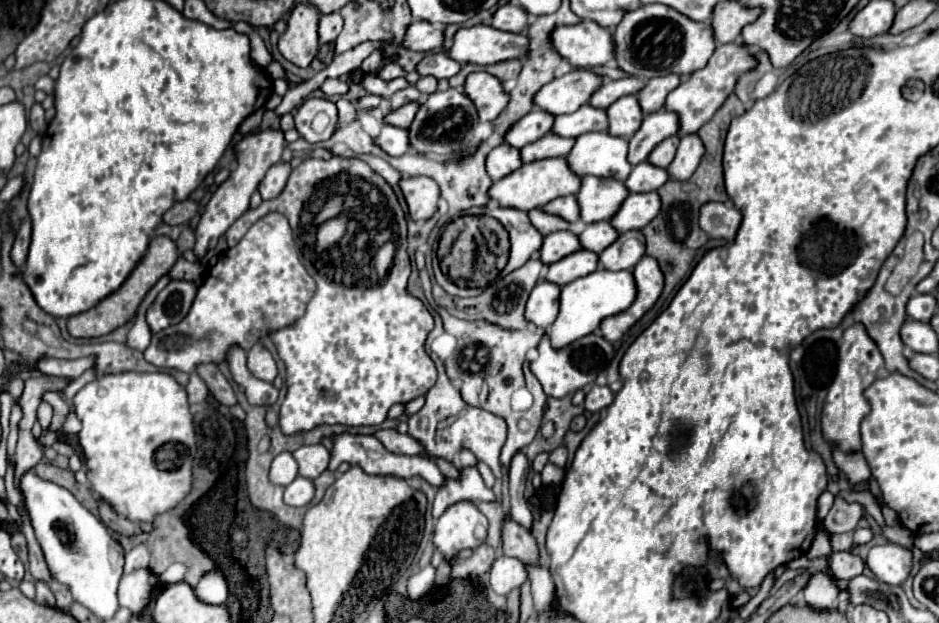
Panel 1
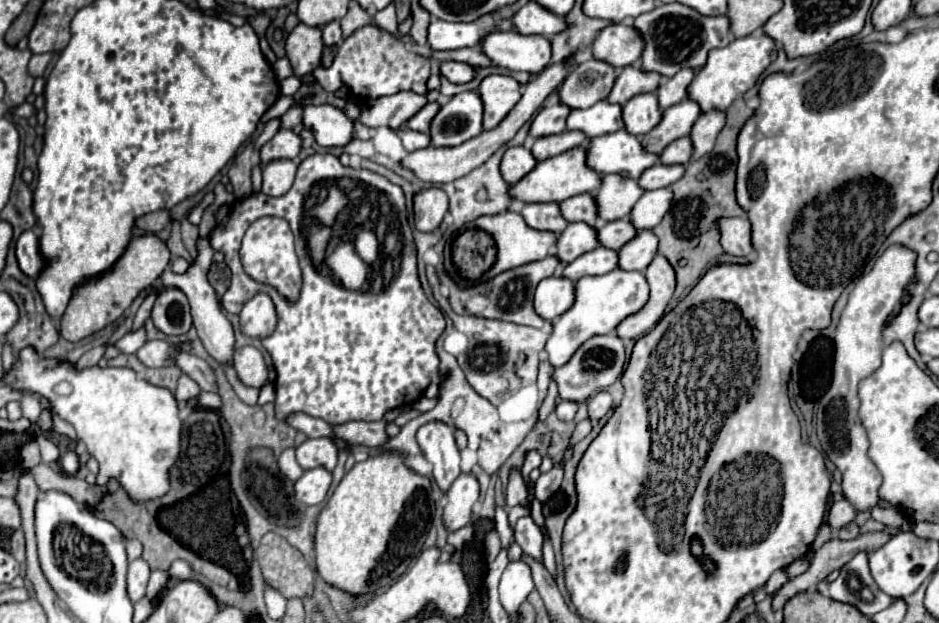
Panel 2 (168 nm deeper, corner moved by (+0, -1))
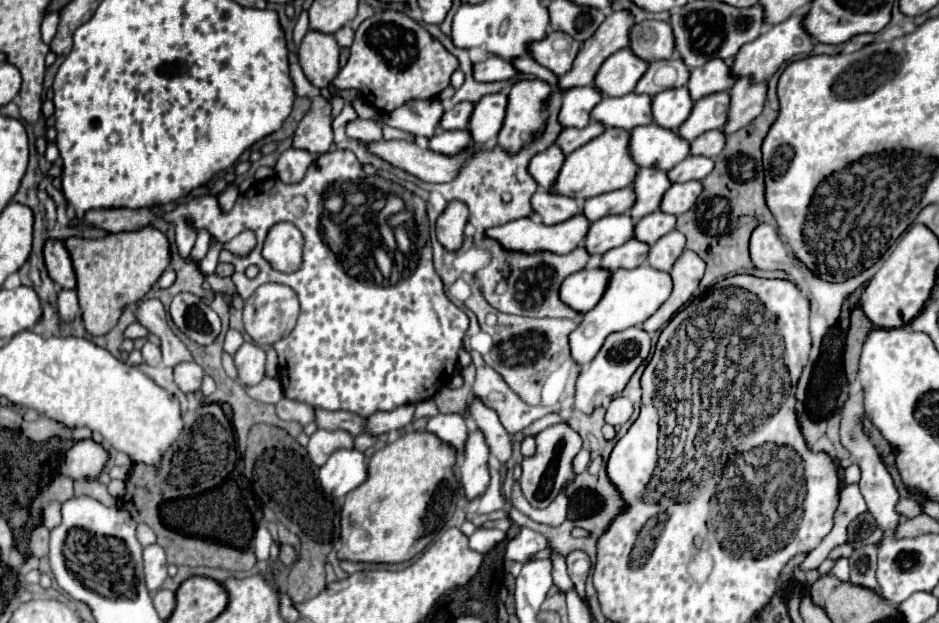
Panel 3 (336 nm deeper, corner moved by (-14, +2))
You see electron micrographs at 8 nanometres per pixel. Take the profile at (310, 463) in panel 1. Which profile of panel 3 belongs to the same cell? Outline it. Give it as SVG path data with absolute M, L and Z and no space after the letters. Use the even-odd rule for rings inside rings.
M318 428L308 442L308 456L312 460L312 464L322 466L328 456L340 448L352 448L354 446L354 438L344 432L344 430L322 430Z

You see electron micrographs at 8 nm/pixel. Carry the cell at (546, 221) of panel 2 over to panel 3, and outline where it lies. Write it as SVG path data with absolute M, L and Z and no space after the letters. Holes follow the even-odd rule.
M536 192L532 196L532 208L540 214L544 224L560 224L580 214L580 206L574 198L552 194L552 192Z

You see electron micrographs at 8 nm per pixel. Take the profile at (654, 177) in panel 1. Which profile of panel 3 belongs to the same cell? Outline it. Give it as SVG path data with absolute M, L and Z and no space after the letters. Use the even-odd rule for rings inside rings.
M688 156L680 164L676 164L672 170L668 170L670 182L688 182L688 180L702 180L708 176L714 168L712 158L704 156Z

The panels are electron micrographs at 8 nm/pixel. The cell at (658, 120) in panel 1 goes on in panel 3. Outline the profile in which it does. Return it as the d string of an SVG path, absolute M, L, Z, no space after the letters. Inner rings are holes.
M728 92L708 94L704 98L700 98L698 102L694 102L694 108L692 108L688 120L676 130L678 136L692 142L696 136L700 136L708 130L722 128L726 124L728 102L730 102Z

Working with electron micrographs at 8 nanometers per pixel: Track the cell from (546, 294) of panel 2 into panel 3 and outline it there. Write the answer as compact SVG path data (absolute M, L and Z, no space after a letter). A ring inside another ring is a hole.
M602 268L574 272L562 282L560 300L564 300L564 304L568 304L572 310L584 314L598 304L606 290L608 278L610 272Z

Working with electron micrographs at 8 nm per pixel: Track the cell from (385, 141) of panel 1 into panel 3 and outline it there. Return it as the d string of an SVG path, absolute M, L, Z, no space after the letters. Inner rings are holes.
M456 130L456 132L440 132L430 138L430 148L440 154L458 154L460 150L474 146L470 132Z

